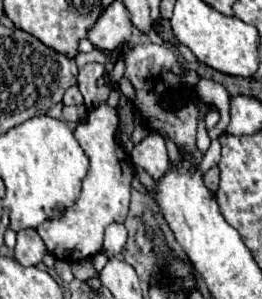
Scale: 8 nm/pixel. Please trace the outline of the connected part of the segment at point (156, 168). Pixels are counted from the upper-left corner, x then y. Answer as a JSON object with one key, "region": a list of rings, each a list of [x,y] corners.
{"region":[[[154,131],[132,149],[132,161],[136,167],[142,167],[154,181],[166,175],[170,169],[170,159],[166,153],[166,141],[162,135],[156,135]]]}

